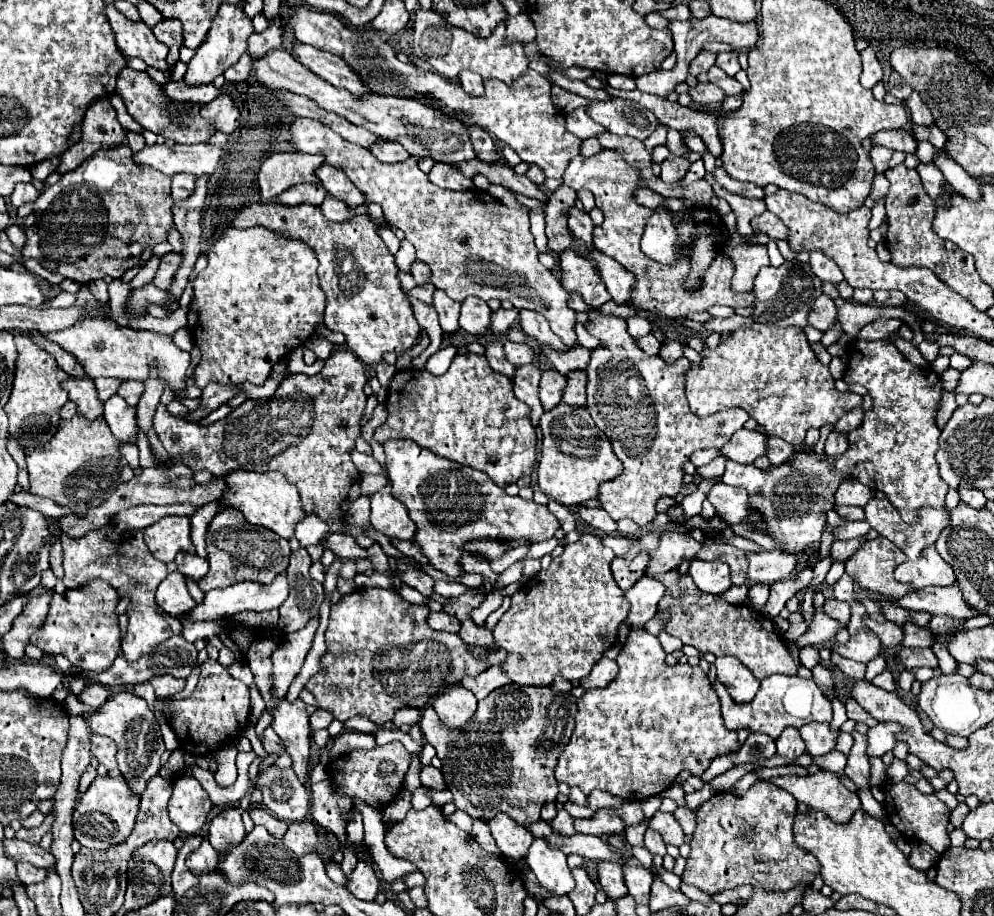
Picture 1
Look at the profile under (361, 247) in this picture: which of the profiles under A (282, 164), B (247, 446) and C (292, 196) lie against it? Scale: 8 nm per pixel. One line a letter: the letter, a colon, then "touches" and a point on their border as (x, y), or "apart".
A: touches (268, 200)
B: touches (356, 356)
C: touches (296, 204)

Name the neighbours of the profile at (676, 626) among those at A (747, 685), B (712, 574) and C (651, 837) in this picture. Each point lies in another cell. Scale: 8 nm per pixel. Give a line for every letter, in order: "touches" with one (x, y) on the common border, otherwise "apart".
A: touches (742, 663)
B: touches (699, 589)
C: apart

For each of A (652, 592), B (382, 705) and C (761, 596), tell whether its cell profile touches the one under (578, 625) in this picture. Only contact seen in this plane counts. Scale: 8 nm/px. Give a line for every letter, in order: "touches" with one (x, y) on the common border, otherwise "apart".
A: touches (628, 605)
B: touches (506, 654)
C: apart

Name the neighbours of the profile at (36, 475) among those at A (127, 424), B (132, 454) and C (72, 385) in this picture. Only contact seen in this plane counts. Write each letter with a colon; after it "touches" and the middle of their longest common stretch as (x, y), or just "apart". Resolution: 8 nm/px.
A: touches (111, 431)
B: touches (125, 459)
C: touches (87, 417)

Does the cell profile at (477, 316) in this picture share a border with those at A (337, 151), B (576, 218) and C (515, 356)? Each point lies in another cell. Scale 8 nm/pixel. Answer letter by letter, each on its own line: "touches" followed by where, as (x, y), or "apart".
A: touches (473, 296)
B: apart
C: apart

